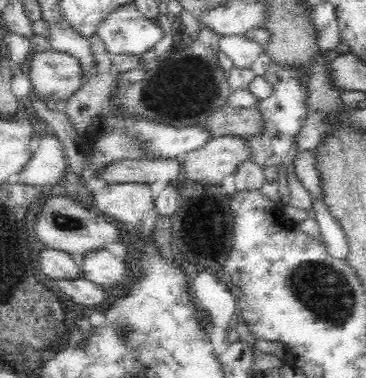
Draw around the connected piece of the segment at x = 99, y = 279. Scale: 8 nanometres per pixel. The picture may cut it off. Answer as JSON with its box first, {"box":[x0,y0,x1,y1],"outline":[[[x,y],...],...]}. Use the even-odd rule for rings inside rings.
{"box":[81,251,137,288],"outline":[[[109,251],[91,252],[81,264],[83,277],[90,279],[104,288],[116,288],[122,286],[130,280],[134,280],[132,275],[137,272],[130,271],[130,264],[124,260],[119,260]]]}

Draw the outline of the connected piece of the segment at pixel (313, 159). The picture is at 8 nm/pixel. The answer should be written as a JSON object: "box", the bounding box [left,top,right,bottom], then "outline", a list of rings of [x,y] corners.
{"box":[294,147,324,202],"outline":[[[319,147],[302,151],[296,159],[294,173],[315,202],[324,202],[324,177],[318,163]]]}

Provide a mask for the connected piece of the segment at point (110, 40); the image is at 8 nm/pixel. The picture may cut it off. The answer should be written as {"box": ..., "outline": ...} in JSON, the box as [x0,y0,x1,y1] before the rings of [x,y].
{"box":[95,4,163,55],"outline":[[[135,4],[113,10],[95,33],[109,54],[139,55],[163,37],[162,29],[148,20]]]}

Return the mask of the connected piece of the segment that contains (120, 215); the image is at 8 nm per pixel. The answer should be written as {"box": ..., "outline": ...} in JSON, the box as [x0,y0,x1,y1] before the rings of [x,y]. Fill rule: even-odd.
{"box":[95,183,157,227],"outline":[[[145,183],[104,184],[95,188],[95,210],[113,216],[128,227],[138,224],[149,212],[157,212],[150,185]]]}

